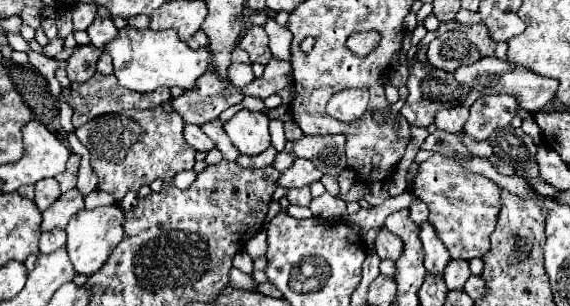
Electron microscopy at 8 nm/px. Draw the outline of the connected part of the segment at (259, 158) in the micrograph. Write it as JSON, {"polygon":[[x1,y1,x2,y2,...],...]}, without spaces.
{"polygon":[[270,145,270,147,268,147,266,151,262,151,260,155,250,157,250,167,268,167,268,165,272,165,274,157,276,157,276,149]]}

